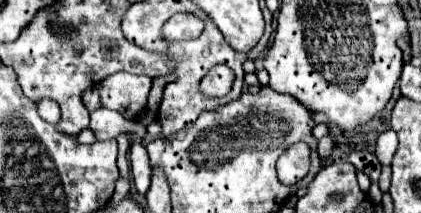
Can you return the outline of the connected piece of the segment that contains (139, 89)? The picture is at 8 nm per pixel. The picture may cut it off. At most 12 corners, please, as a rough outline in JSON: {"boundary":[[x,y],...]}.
{"boundary":[[114,73],[98,85],[102,107],[132,121],[146,109],[152,79]]}

